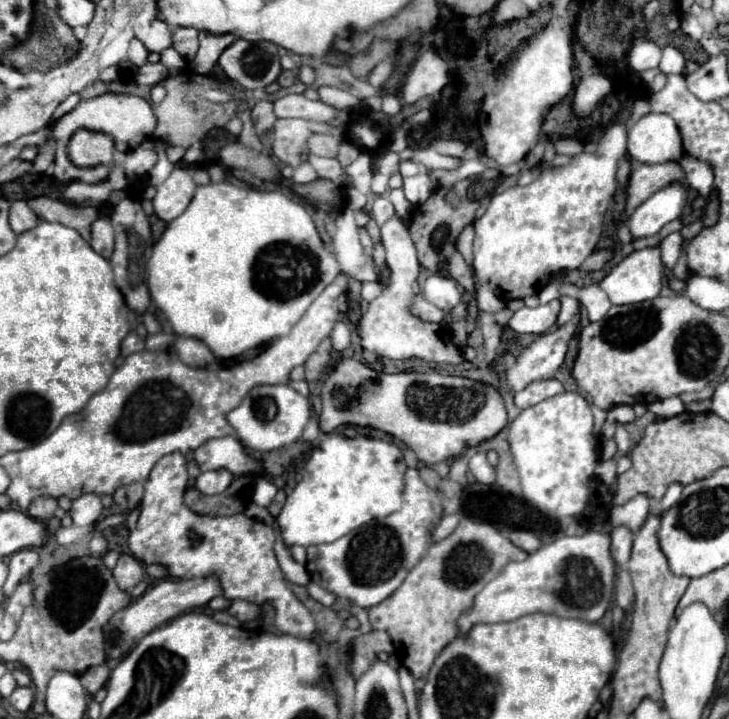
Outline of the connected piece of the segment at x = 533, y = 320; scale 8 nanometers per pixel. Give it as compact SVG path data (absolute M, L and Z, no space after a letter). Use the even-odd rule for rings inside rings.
M553 299L537 307L521 307L519 311L513 313L509 327L517 333L535 333L535 335L547 333L555 325L559 309L561 309L559 299Z

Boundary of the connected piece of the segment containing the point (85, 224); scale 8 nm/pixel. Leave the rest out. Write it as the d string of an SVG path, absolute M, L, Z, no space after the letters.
M51 197L29 199L29 207L43 221L57 221L77 229L85 241L91 239L91 225L99 217L97 209L91 205L75 205L75 203L67 203Z

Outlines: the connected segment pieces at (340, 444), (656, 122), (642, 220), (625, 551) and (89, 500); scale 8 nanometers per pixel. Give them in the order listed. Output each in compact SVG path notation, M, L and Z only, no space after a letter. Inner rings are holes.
M327 433L313 449L303 467L301 481L287 495L287 501L277 515L285 545L303 545L309 555L309 545L333 543L335 539L359 530L371 519L383 519L399 511L403 503L405 471L403 451L393 441L371 437L349 439L339 433Z
M643 115L629 129L629 157L641 163L677 161L683 155L681 135L669 115Z
M681 181L669 183L667 187L659 189L645 203L641 203L629 217L627 225L631 233L635 237L649 237L659 233L663 225L681 217L683 207L687 205L687 195L689 187Z
M615 527L611 531L611 559L615 565L625 565L631 555L631 543L633 543L633 533L627 527Z
M85 493L77 499L73 499L73 503L71 503L71 517L73 517L75 525L81 525L81 527L93 525L101 519L101 513L103 513L103 505L101 505L99 495Z

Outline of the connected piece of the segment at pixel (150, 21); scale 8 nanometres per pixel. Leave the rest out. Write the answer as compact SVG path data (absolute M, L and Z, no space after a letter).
M155 3L145 5L145 9L135 17L135 37L147 47L151 53L161 53L163 49L171 47L171 29L167 23L155 17Z

